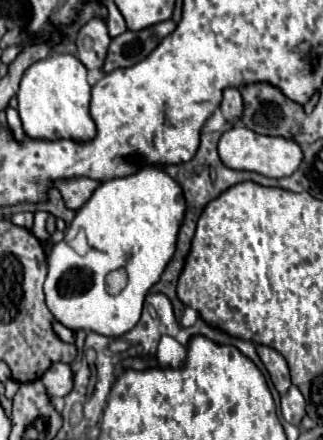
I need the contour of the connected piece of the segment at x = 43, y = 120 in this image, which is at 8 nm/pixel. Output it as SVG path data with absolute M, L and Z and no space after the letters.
M55 53L43 61L33 63L25 71L17 93L19 101L17 111L25 135L29 139L43 139L43 141L59 141L59 139L71 139L77 143L93 141L97 137L97 129L87 111L89 99L91 99L91 87L87 83L87 69L75 55Z

